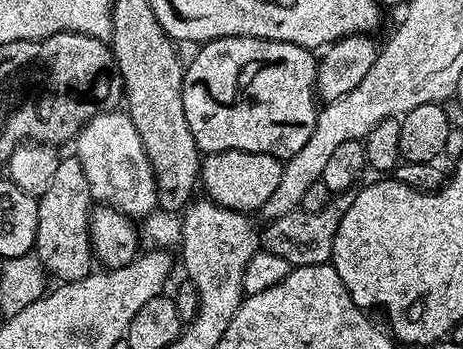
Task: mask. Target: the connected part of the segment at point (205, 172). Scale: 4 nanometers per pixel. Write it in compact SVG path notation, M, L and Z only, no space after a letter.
M220 151L209 154L200 165L200 185L206 188L209 200L217 202L237 213L253 214L261 211L264 203L276 191L280 183L283 162L267 153L248 151Z

